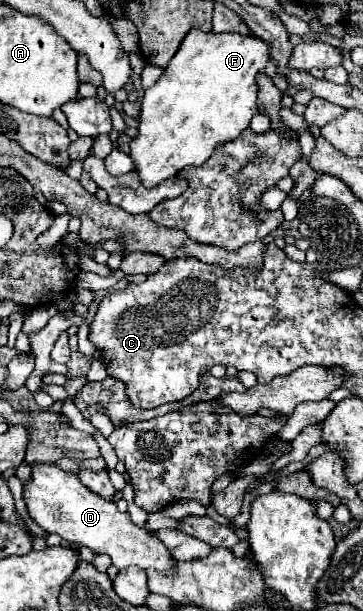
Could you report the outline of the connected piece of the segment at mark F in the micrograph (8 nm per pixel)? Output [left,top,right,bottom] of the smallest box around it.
[129,28,267,188]

